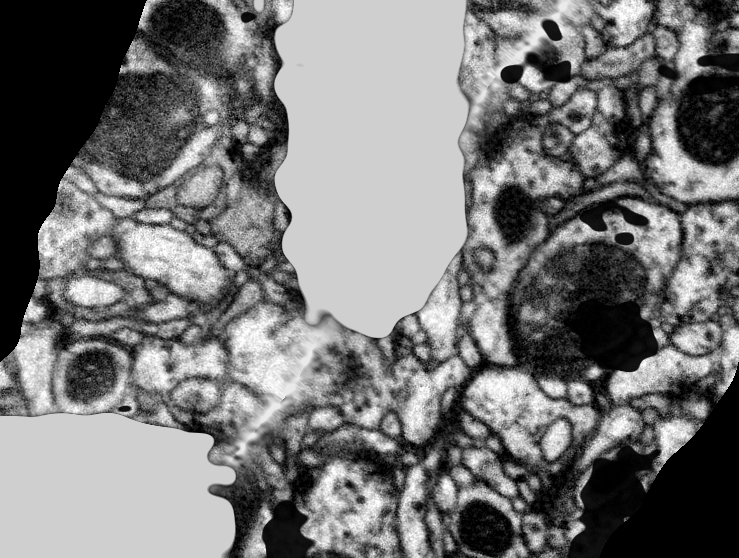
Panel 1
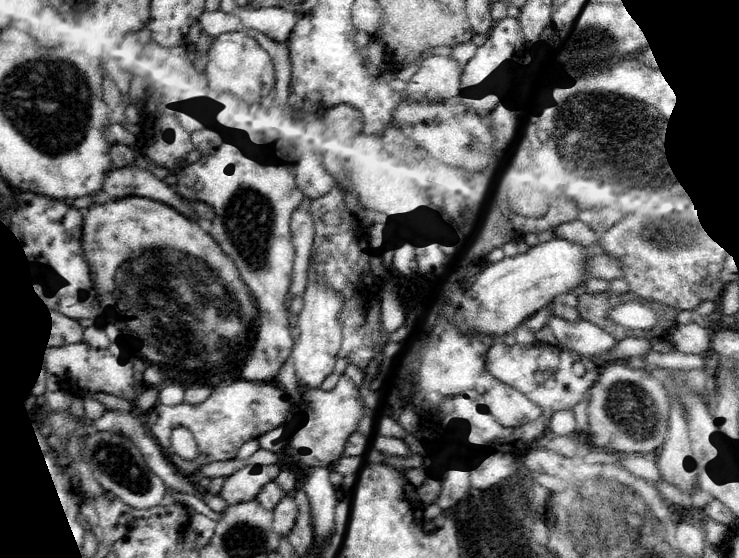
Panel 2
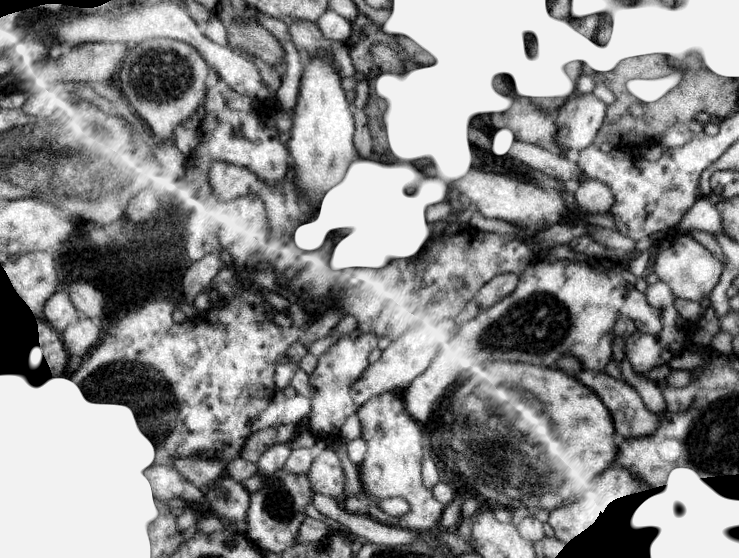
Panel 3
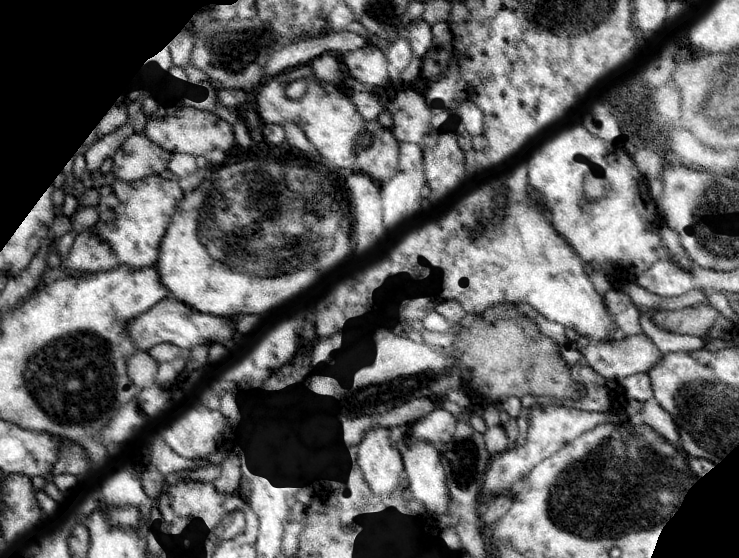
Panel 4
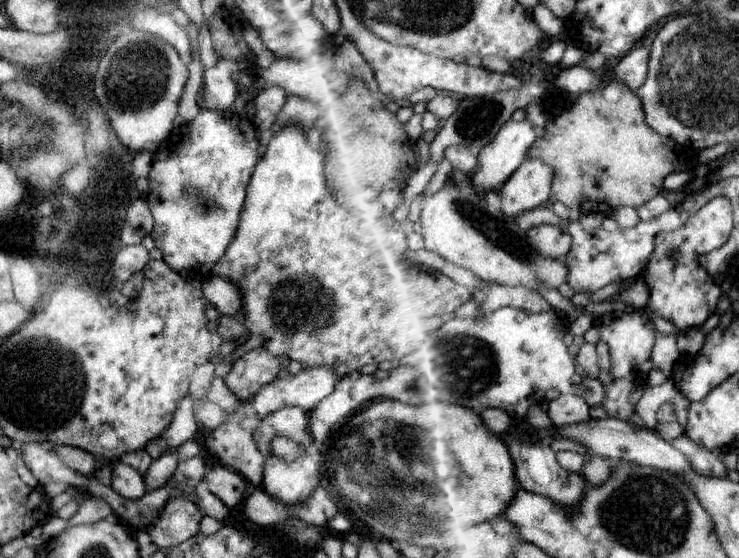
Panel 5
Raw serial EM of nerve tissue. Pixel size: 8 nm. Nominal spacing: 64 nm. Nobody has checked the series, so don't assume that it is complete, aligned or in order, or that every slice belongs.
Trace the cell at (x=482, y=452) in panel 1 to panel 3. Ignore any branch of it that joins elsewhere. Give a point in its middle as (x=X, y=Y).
(x=327, y=473)

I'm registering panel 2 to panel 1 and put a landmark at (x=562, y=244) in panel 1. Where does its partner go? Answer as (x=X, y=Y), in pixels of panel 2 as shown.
(x=198, y=249)

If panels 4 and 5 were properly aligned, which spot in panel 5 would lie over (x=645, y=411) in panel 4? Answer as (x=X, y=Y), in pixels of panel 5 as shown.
(x=326, y=11)

